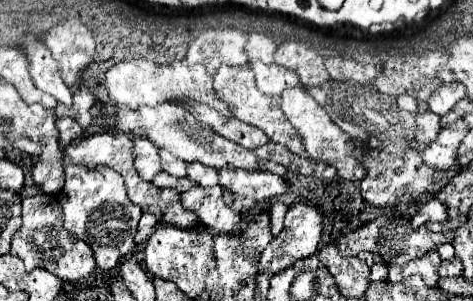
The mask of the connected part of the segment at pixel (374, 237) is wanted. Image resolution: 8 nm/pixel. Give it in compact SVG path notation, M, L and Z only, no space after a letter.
M381 215L375 221L359 227L359 229L343 235L343 237L339 237L335 243L341 245L341 253L343 255L357 255L359 251L373 251L373 253L381 255L385 263L405 265L405 263L409 263L413 259L419 259L421 255L429 253L431 249L437 249L439 245L453 241L453 233L451 231L433 233L433 231L427 231L427 227L419 227L415 231L409 223L407 223L407 227L399 225L399 219L401 217L395 217L395 215Z

